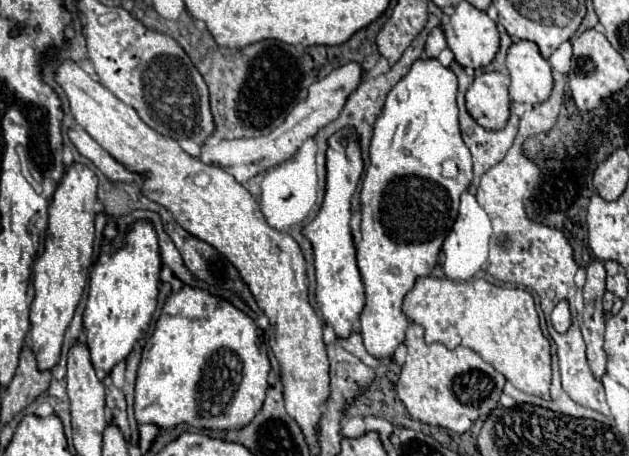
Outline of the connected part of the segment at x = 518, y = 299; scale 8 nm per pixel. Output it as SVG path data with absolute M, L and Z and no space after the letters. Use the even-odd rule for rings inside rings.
M420 277L404 299L404 313L426 329L424 337L428 343L438 341L448 349L464 345L476 351L516 389L550 399L550 341L540 329L536 303L528 291L496 287L484 279L448 281L438 277Z

